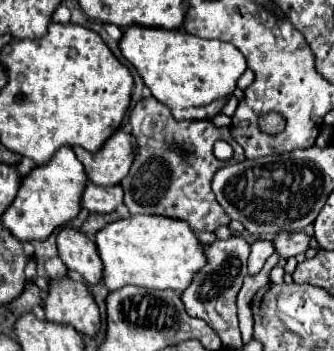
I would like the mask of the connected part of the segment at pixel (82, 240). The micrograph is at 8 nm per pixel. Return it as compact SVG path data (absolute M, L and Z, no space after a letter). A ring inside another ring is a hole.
M66 227L58 233L58 257L86 283L102 281L100 255L94 241L90 241L82 231Z

